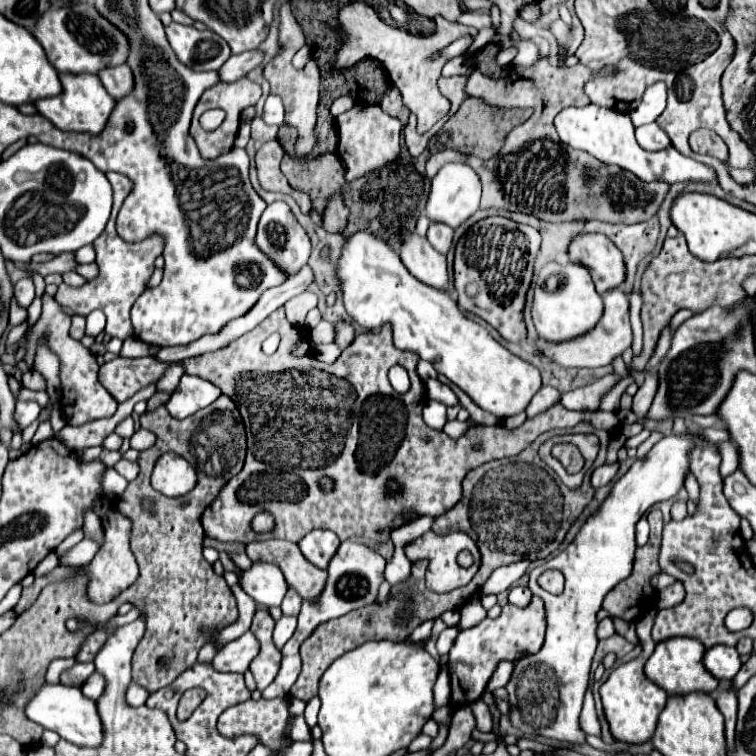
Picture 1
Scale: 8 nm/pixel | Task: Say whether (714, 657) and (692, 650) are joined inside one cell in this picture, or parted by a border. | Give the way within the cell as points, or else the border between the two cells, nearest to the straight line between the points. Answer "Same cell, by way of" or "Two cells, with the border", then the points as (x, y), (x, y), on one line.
Two cells, with the border (706, 649), (705, 655), (703, 656), (704, 669), (707, 670), (709, 674), (712, 674), (715, 678), (718, 679)

